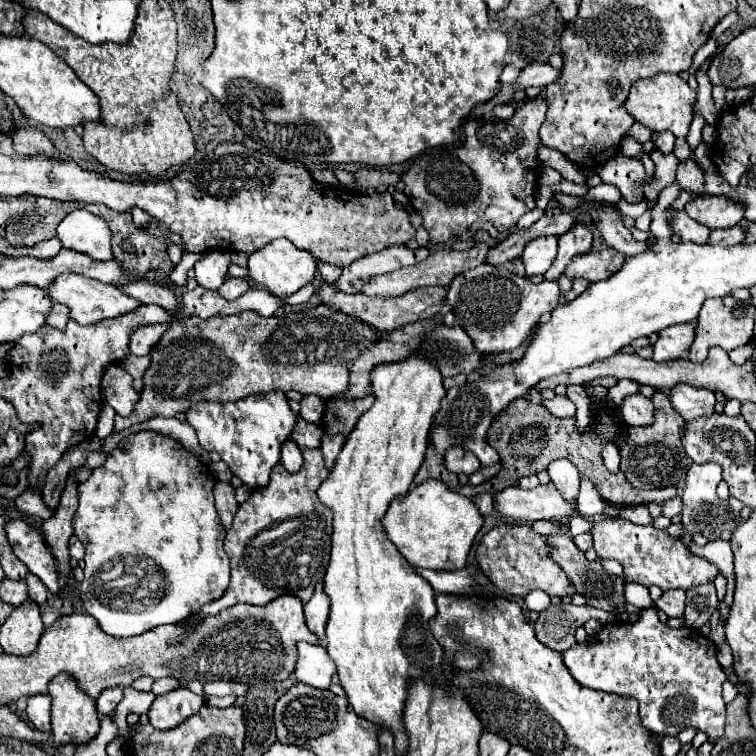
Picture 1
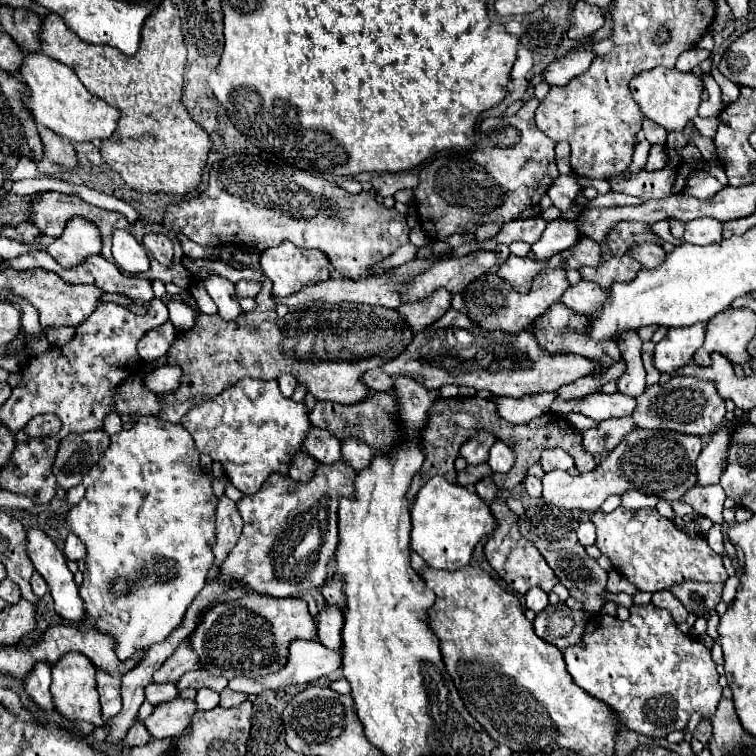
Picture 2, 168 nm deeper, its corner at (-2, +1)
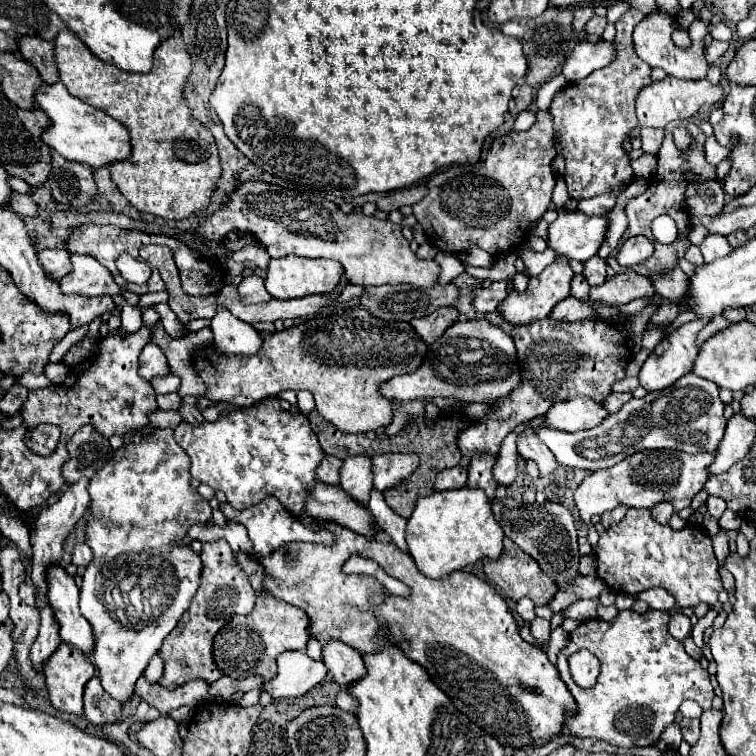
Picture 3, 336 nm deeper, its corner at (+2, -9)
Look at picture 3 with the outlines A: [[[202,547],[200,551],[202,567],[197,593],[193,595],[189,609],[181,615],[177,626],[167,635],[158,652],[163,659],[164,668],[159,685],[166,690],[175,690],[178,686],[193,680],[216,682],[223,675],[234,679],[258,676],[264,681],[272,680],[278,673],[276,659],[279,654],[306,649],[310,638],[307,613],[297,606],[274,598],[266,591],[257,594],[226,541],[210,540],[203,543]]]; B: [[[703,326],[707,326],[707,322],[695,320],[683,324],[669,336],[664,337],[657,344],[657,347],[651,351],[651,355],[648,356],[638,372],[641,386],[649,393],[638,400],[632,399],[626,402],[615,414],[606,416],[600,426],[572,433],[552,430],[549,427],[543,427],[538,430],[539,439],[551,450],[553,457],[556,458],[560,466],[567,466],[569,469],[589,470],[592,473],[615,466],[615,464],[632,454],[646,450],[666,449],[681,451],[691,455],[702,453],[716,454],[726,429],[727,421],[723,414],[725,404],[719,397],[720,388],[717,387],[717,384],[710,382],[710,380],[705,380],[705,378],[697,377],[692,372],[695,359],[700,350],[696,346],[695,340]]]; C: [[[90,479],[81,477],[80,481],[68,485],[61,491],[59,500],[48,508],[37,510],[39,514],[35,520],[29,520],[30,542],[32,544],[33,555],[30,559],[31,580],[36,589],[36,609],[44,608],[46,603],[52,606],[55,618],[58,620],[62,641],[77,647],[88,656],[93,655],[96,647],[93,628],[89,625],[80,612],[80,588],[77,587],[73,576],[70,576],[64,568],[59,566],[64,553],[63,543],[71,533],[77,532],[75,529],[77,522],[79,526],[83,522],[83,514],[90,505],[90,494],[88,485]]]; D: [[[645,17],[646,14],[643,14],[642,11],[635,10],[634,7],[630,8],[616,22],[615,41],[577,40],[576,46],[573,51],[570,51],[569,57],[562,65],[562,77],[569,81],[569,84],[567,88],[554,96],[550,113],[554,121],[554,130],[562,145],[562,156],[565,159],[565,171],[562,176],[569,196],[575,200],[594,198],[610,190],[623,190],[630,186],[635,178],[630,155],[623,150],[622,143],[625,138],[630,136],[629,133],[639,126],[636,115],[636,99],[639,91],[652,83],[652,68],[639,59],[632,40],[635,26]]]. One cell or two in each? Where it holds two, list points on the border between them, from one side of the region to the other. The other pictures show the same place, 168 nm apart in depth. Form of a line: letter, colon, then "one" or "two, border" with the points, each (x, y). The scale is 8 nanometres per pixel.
A: two, border (257, 594), (252, 610), (246, 614), (233, 615), (213, 638), (213, 660), (224, 674)
B: two, border (691, 372), (685, 373), (666, 388), (657, 389), (649, 393)
C: two, border (58, 565), (53, 564), (47, 570), (48, 602)
D: two, border (615, 41), (616, 53), (607, 65), (595, 69), (579, 80), (569, 83)

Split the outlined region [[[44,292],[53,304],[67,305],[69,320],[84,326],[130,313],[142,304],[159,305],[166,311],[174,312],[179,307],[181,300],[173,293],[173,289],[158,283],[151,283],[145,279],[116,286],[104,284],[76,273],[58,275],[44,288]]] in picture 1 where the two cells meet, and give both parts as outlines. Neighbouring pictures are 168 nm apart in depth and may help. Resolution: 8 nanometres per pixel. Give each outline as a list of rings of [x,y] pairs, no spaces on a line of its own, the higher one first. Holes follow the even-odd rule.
[[[76,273],[58,275],[44,288],[44,292],[53,304],[62,303],[63,305],[67,305],[69,320],[84,326],[119,317],[125,313],[130,313],[136,307],[142,305],[134,297],[128,297],[128,295],[117,289],[116,285],[104,284],[96,279],[89,279]]]
[[[145,279],[125,285],[118,284],[116,287],[128,297],[134,297],[142,304],[159,305],[169,312],[174,312],[180,305],[181,298],[173,293],[173,289],[158,283],[151,283]]]

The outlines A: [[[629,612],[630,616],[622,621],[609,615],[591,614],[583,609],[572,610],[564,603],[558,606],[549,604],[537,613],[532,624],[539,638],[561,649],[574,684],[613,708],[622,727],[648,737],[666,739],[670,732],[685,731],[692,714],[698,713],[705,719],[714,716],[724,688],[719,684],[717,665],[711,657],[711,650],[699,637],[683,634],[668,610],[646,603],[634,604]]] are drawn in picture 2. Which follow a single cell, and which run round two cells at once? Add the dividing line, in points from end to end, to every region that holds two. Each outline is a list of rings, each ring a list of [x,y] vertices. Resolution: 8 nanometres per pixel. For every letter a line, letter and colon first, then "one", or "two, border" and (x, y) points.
A: two, border (592, 614), (584, 625), (581, 641), (561, 650)

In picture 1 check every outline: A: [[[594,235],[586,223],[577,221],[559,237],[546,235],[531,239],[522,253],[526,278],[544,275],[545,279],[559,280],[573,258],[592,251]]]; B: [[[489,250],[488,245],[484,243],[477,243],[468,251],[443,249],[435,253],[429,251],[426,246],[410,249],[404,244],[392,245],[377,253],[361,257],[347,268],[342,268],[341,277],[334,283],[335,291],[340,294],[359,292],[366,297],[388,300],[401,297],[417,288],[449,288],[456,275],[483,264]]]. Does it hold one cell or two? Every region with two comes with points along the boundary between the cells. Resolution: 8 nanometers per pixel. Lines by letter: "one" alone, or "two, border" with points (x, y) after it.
A: two, border (558, 237), (556, 254), (544, 274)
B: two, border (431, 253), (412, 265), (400, 266), (394, 270), (371, 276), (358, 291)

